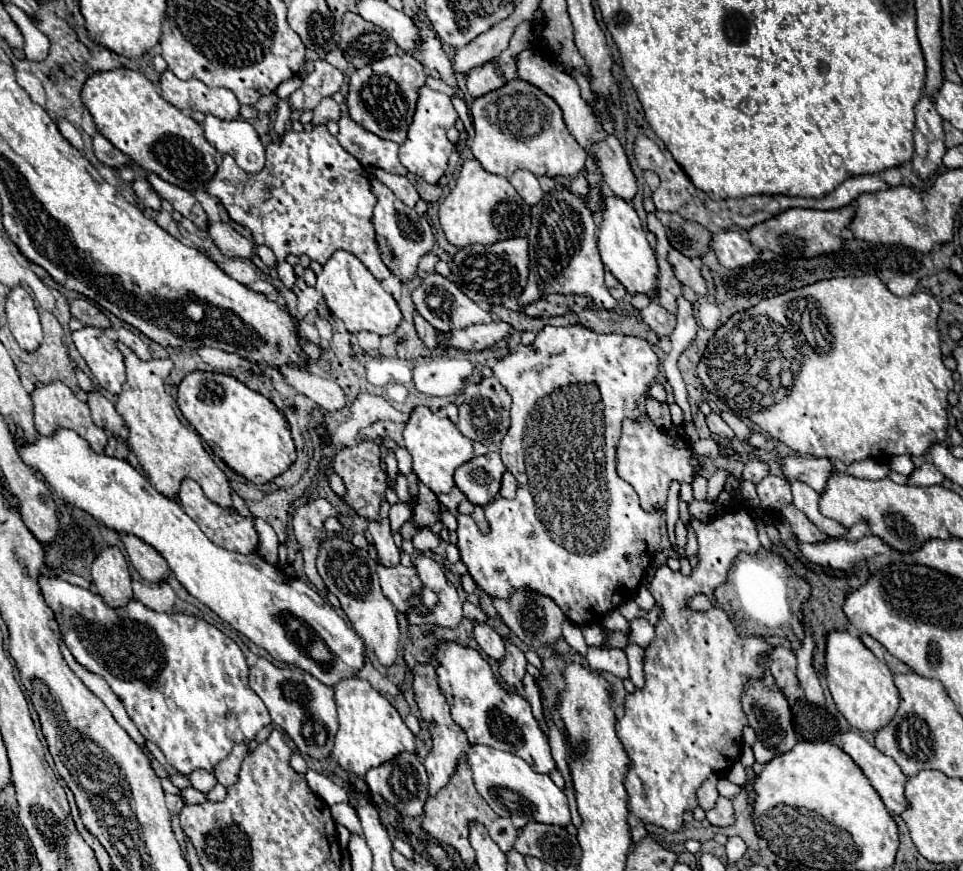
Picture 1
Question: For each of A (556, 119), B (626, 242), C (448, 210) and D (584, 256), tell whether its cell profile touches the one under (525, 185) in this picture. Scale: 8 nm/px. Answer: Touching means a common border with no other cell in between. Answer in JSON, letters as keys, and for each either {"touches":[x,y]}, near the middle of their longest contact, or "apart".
{"A":{"touches":[526,169]},"B":"apart","C":{"touches":[518,192]},"D":{"touches":[539,201]}}

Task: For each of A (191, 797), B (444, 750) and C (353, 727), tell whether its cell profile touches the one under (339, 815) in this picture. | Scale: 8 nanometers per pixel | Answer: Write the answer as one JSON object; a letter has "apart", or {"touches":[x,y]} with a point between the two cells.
{"A":"apart","B":"apart","C":"apart"}

